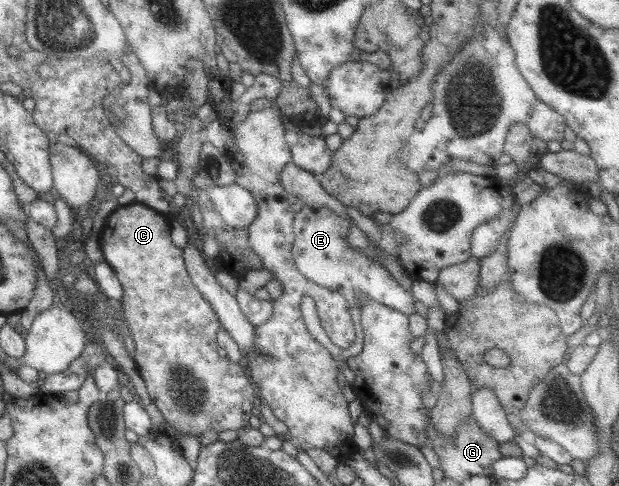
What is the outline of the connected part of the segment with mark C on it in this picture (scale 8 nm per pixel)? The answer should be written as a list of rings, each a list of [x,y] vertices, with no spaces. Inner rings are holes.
[[[137,202],[119,205],[104,219],[98,234],[102,256],[121,283],[122,294],[113,301],[119,306],[119,320],[123,319],[133,337],[133,354],[136,370],[146,391],[161,415],[166,427],[181,434],[199,436],[207,431],[239,431],[248,426],[255,398],[254,383],[247,376],[247,368],[219,356],[215,334],[222,326],[211,305],[197,291],[189,279],[181,248],[173,245],[170,228],[173,220],[152,208]]]

